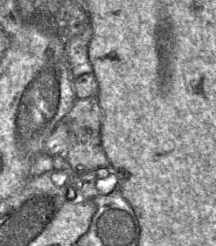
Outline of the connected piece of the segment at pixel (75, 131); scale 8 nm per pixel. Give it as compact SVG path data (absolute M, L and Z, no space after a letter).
M77 98L62 120L69 130L69 149L65 157L76 172L109 166L101 143L102 111L98 98Z

